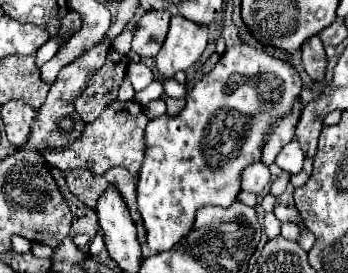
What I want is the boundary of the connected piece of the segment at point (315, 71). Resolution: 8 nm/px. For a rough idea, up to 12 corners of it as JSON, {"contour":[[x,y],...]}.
{"contour":[[320,38],[302,44],[304,70],[312,80],[322,80],[326,54]]}

